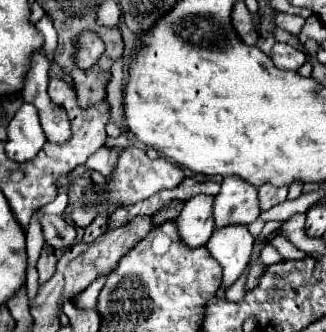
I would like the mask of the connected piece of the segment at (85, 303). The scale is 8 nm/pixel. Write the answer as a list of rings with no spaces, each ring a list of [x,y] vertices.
[[[98,276],[98,280],[94,280],[94,284],[90,284],[90,288],[86,288],[86,292],[82,292],[82,296],[78,298],[80,308],[94,308],[104,284],[106,284],[106,276]]]

